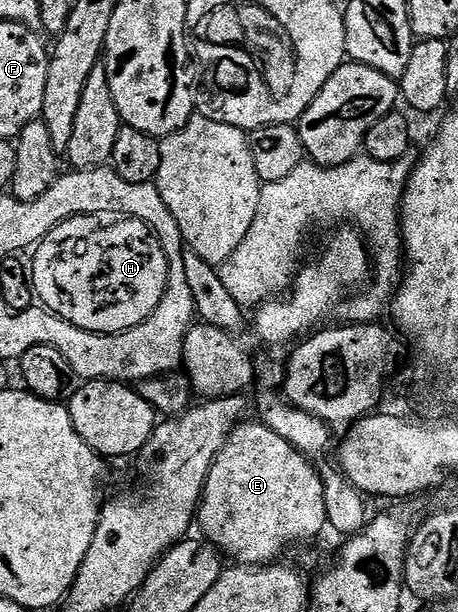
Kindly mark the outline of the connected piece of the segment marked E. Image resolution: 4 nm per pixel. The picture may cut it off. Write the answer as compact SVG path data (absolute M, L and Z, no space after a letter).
M259 421L243 422L234 428L220 449L206 478L202 502L198 505L197 526L227 560L247 567L265 567L278 559L293 543L306 543L327 528L327 503L324 501L322 476L315 464L279 434Z

